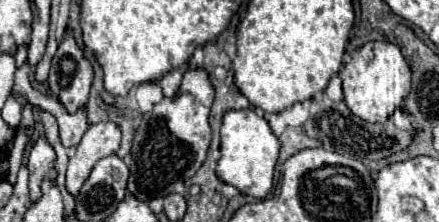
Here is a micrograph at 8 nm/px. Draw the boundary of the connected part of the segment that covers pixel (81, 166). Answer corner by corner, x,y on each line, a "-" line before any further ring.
97,122
89,126
89,130
77,146
77,152
69,158
67,166
67,190
73,196
87,180
93,164
105,156
115,154
119,150
119,142
121,130
115,122

